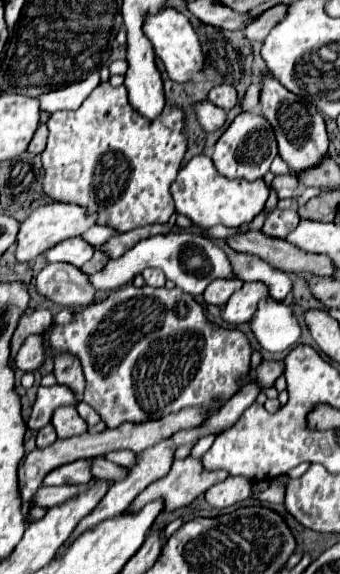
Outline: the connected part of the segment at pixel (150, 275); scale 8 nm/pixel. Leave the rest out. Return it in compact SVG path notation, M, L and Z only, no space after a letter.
M144 269L142 277L144 277L146 285L150 285L150 287L164 287L164 281L166 281L166 277L164 277L164 273L160 273L160 269Z

